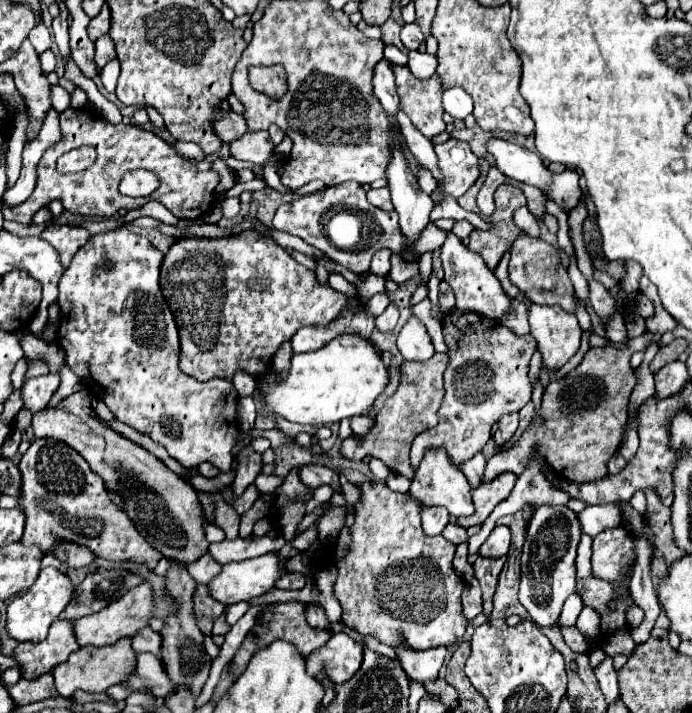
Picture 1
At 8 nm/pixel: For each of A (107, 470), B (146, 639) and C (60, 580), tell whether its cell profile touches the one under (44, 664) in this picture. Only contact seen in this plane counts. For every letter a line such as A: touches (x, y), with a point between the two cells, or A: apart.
A: apart
B: apart
C: touches (42, 639)

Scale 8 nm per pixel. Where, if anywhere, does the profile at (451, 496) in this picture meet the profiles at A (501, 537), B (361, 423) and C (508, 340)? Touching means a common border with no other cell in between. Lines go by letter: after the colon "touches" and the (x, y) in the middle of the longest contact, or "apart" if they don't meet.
A: apart
B: apart
C: touches (446, 452)

